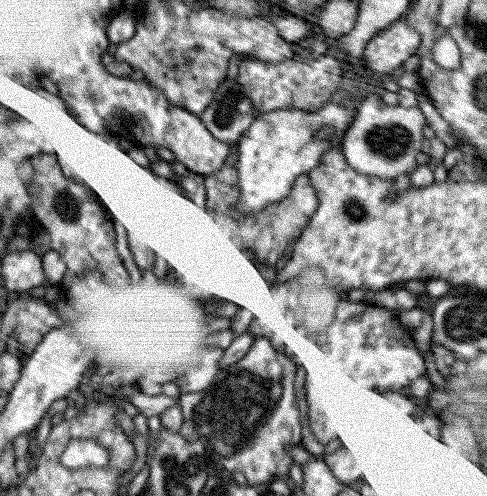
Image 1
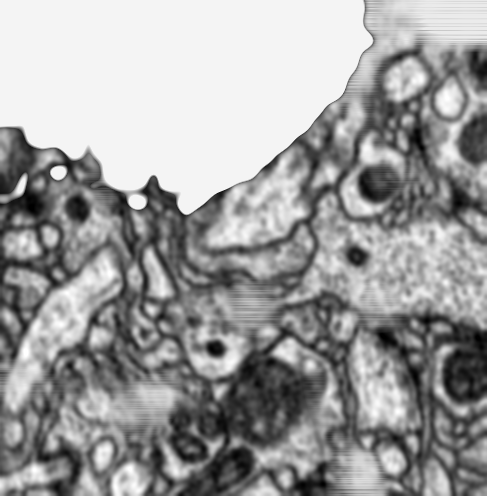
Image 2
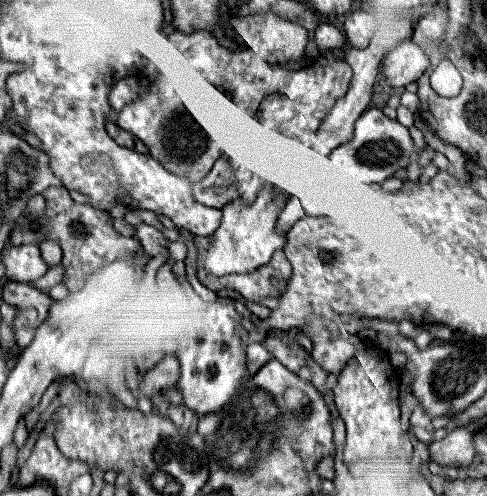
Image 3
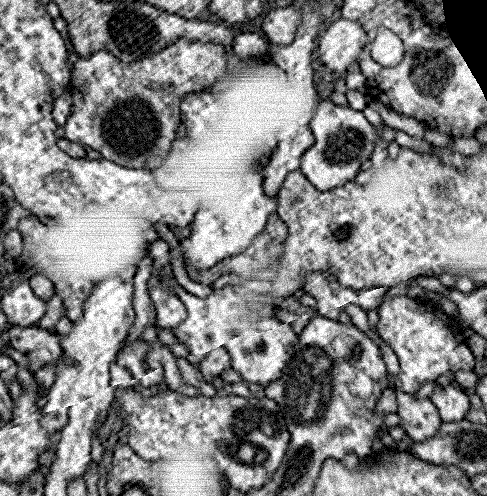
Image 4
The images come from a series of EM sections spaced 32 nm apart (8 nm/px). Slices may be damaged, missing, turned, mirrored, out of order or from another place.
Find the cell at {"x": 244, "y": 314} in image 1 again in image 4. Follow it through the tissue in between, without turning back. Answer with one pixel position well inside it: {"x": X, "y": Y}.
{"x": 421, "y": 222}

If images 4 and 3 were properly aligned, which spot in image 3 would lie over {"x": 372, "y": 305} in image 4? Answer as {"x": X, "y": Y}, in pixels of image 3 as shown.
{"x": 335, "y": 368}

